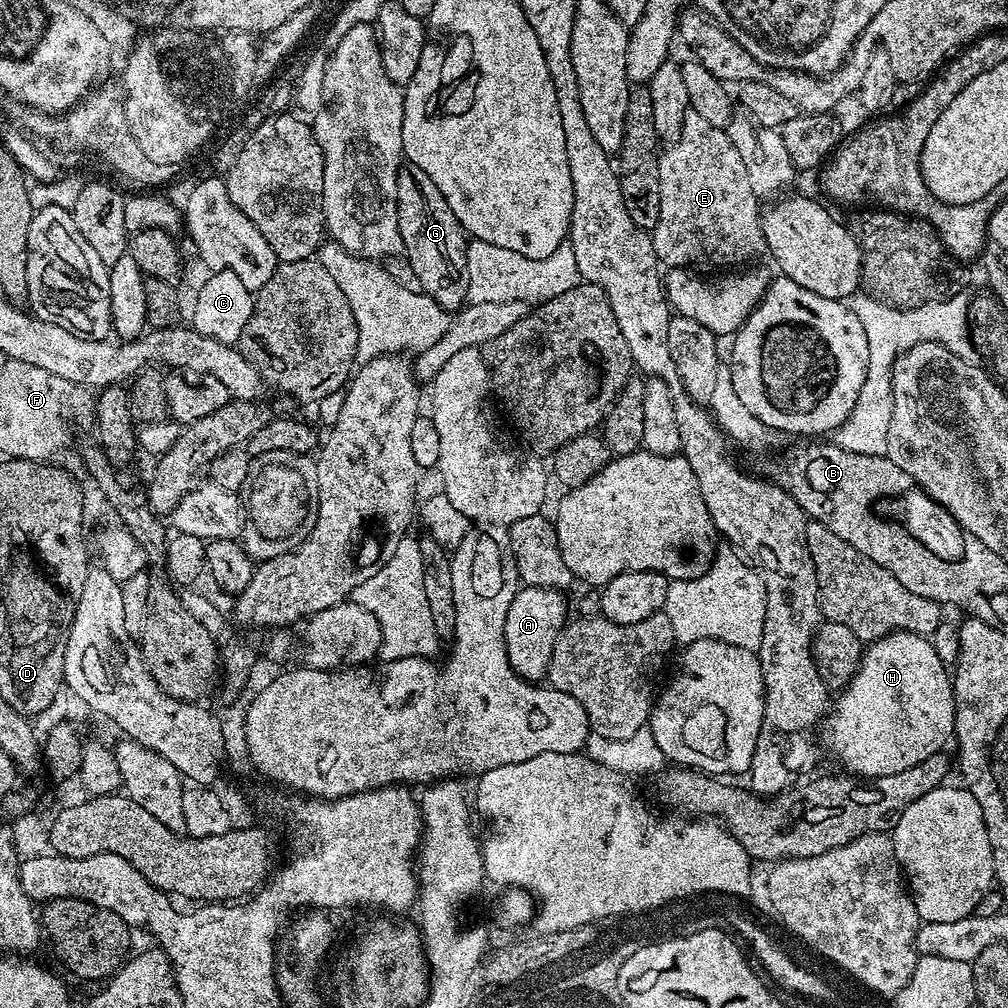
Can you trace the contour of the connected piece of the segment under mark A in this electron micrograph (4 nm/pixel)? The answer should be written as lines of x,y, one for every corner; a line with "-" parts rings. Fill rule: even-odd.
524,586
517,589
514,601
510,602
501,640
511,668
524,680
540,682
547,675
554,642
568,618
563,596
559,589

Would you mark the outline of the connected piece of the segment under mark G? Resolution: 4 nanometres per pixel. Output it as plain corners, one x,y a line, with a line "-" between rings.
401,166
396,171
396,217
404,247
402,255
409,260
421,292
434,298
434,302
449,314
459,312
468,299
466,233
458,218
454,218
446,198
442,198
438,186
434,186
422,170

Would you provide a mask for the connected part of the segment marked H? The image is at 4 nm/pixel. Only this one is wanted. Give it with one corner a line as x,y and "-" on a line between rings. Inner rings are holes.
890,632
880,640
873,640
863,649
860,657
858,670
852,676
847,688
835,697
830,711
826,716
826,725
828,724
828,744
832,747
832,752
845,764
849,773
855,774
861,778
871,778
873,776
885,776
886,774
898,774
898,770
910,770
910,766
918,766
926,758
930,758
934,753
941,751
945,747
944,743
951,741
954,736
956,726
956,703
952,694
952,677
949,669
934,654
934,646
928,636
920,636
917,632

